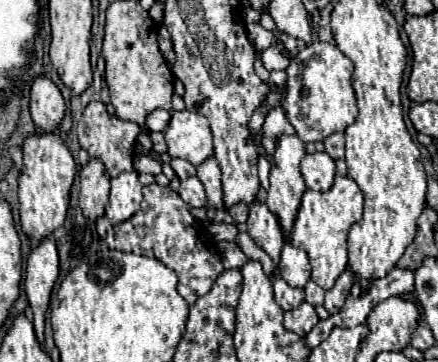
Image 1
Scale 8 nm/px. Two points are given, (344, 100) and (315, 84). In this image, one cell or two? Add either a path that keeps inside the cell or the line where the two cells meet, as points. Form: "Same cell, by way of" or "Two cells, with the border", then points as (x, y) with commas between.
Same cell, by way of (324, 84)

